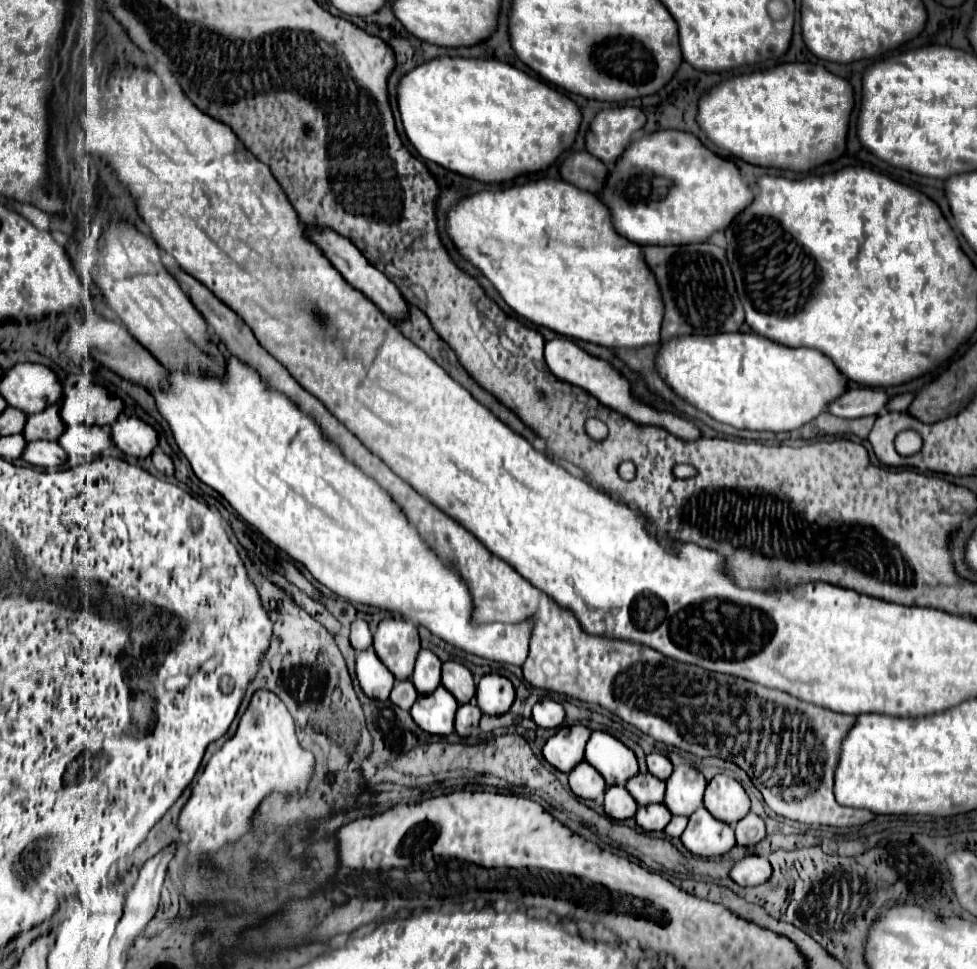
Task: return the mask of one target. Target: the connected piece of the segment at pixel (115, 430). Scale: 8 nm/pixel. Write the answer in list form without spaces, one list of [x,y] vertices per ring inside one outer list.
[[[122,414],[112,424],[112,440],[124,454],[148,458],[158,446],[158,432],[150,424]]]

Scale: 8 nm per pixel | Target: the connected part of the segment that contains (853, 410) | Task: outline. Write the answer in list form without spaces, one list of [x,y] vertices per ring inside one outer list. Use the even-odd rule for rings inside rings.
[[[850,388],[844,396],[830,404],[828,412],[840,418],[862,418],[880,416],[886,412],[890,396],[884,390],[872,388]]]

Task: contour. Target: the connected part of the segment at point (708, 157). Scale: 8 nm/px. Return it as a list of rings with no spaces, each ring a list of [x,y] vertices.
[[[660,130],[628,146],[628,150],[610,172],[600,198],[610,208],[616,230],[628,240],[640,246],[680,246],[692,242],[708,242],[714,232],[726,230],[730,222],[752,204],[754,192],[742,180],[742,174],[732,160],[724,160],[714,154],[694,134],[680,130]]]

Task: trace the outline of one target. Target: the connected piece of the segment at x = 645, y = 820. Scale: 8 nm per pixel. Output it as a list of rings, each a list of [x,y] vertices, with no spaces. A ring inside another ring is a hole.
[[[650,804],[650,806],[640,806],[636,812],[636,822],[642,830],[654,832],[654,830],[664,830],[668,822],[672,820],[672,814],[664,804]]]

